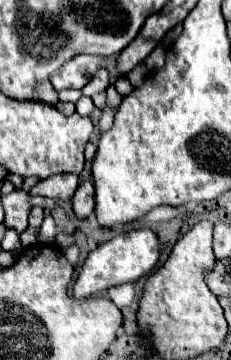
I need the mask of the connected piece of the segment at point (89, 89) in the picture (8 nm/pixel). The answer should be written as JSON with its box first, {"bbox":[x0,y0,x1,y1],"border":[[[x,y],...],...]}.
{"bbox":[82,69,110,95],"border":[[[98,69],[96,73],[94,73],[94,77],[82,87],[82,95],[94,95],[94,93],[98,93],[98,91],[104,91],[104,89],[108,89],[108,85],[110,85],[110,77],[108,77],[108,71],[106,69]]]}

